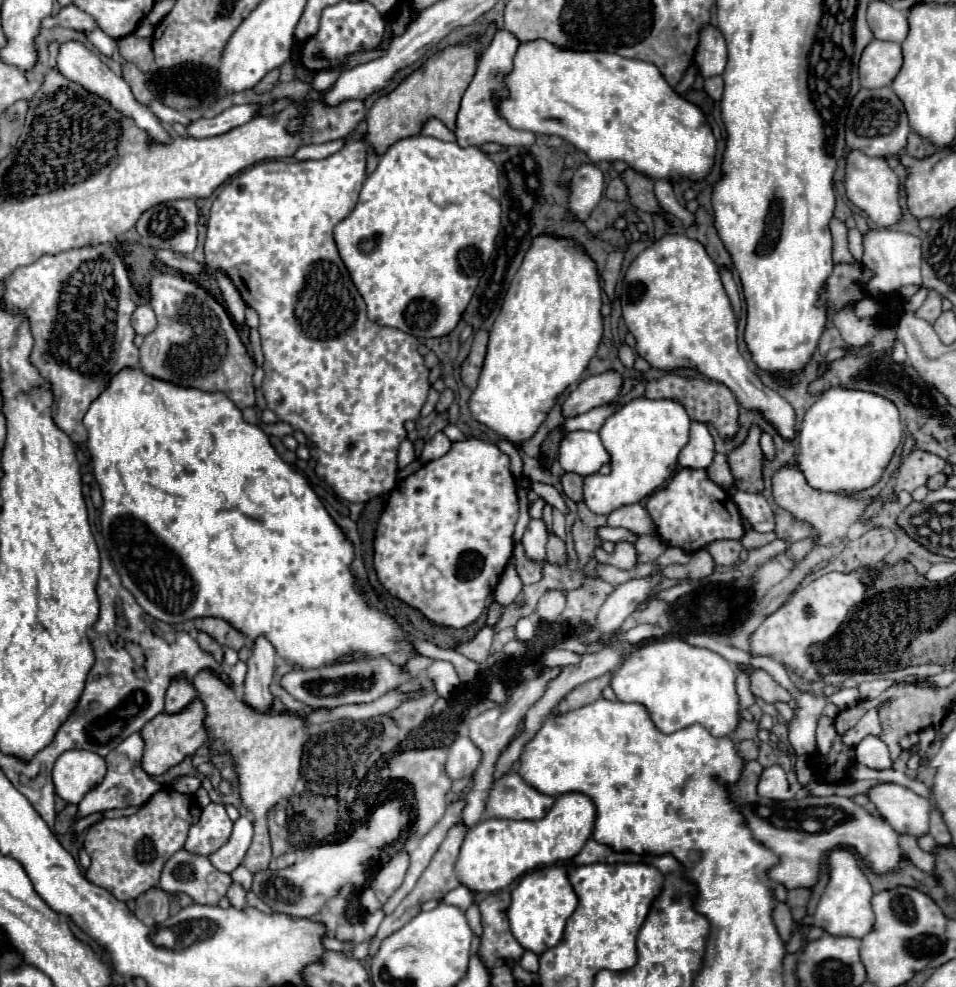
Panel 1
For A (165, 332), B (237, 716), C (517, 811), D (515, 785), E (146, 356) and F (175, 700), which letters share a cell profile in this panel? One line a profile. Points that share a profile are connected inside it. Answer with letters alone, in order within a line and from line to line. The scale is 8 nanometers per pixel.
A E
B
C D
F

